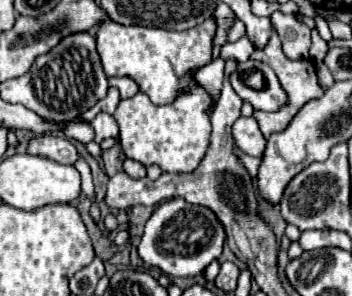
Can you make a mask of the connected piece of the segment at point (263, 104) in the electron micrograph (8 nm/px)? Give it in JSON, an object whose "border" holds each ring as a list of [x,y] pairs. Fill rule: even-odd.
{"border":[[[246,61],[246,63],[238,63],[236,67],[236,73],[232,73],[230,77],[232,81],[232,87],[234,91],[242,97],[242,101],[248,101],[254,109],[260,109],[260,111],[278,111],[286,105],[288,97],[286,97],[286,91],[282,89],[276,73],[272,71],[270,65],[262,63],[262,61]],[[250,71],[262,71],[264,79],[266,79],[266,89],[264,91],[256,91],[252,87],[246,85],[246,77],[250,75]]]}

